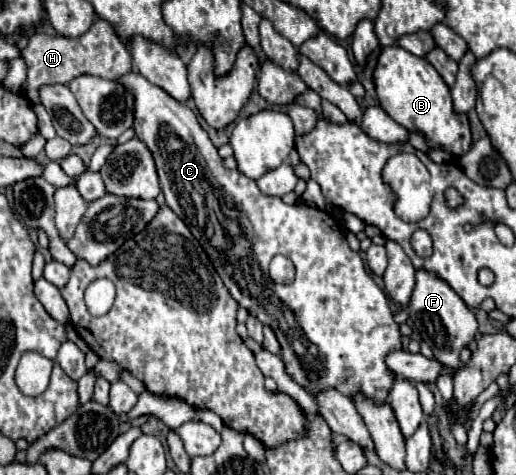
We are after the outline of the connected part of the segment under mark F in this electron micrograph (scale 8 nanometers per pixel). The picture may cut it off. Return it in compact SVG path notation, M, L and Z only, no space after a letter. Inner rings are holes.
M419 269L415 273L415 289L409 301L409 325L419 331L421 339L433 349L435 359L449 369L461 367L459 351L475 337L477 319L463 299L449 287L447 281L437 277L433 271Z

